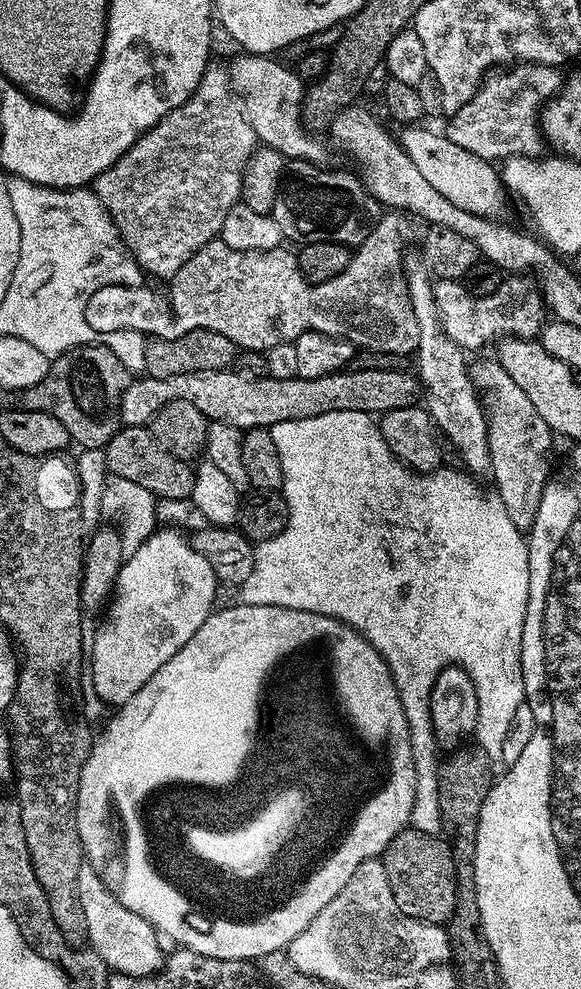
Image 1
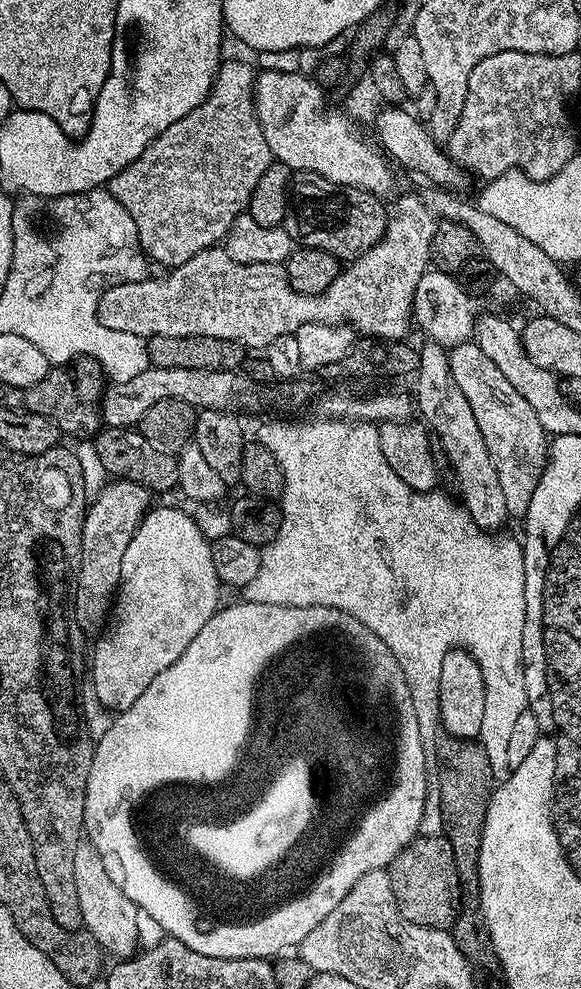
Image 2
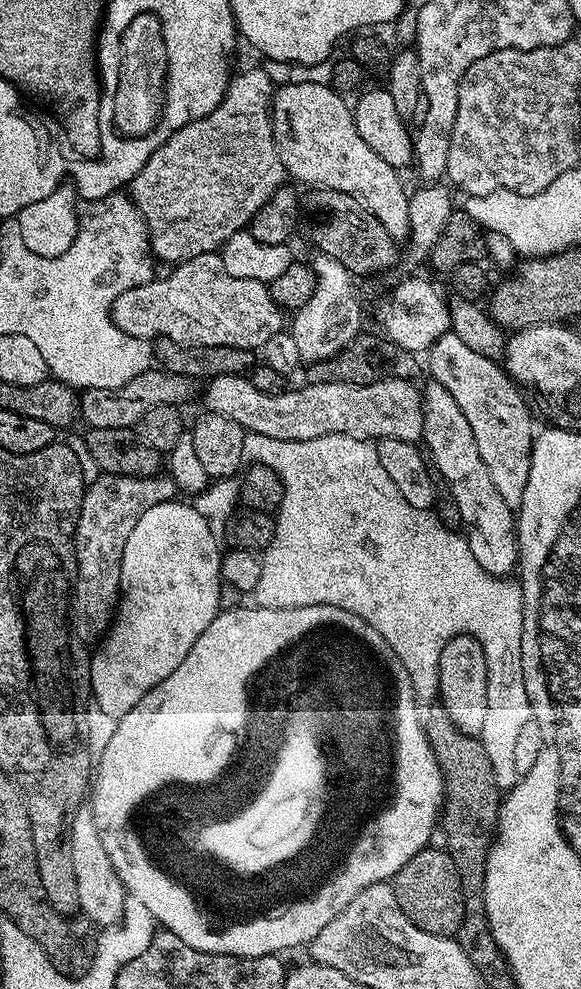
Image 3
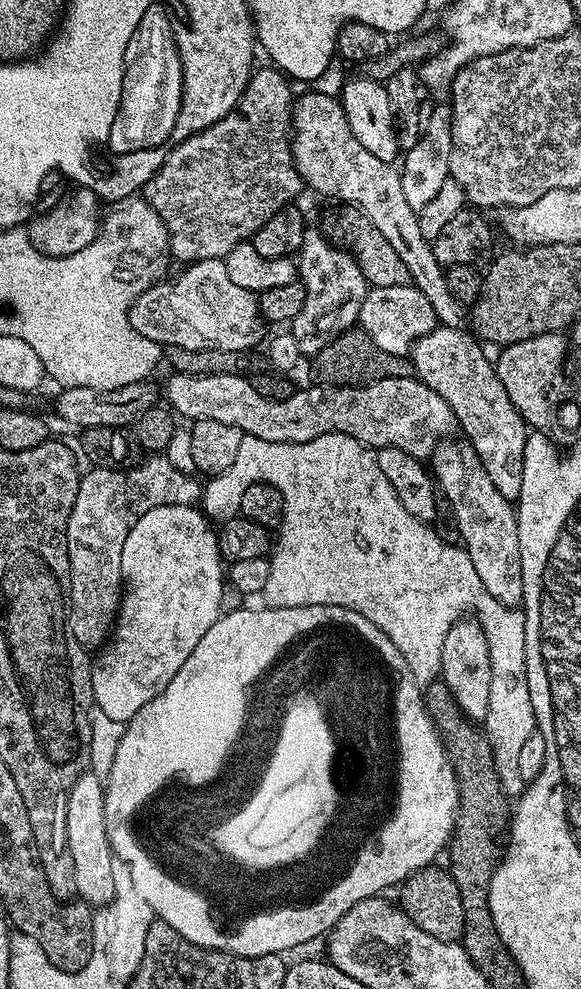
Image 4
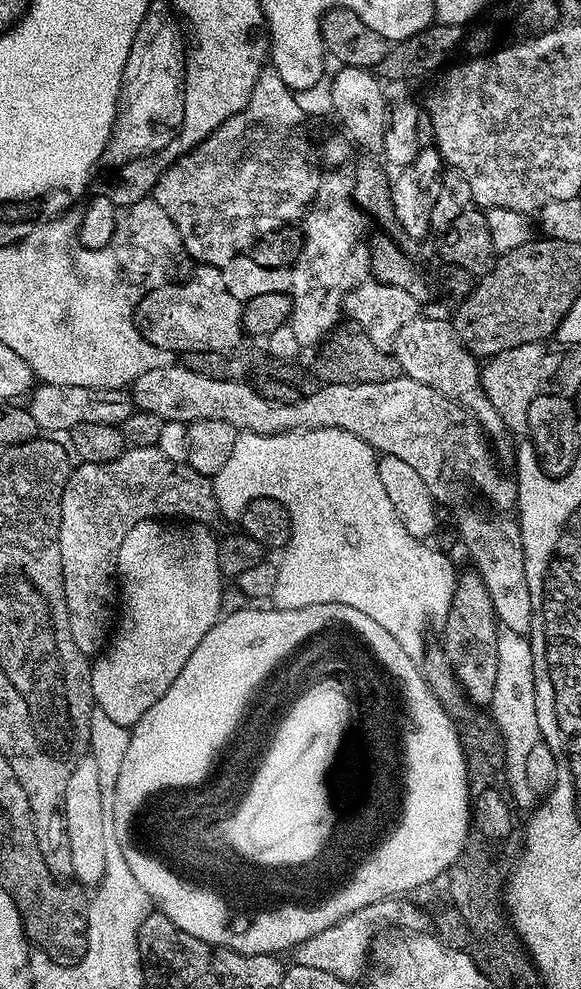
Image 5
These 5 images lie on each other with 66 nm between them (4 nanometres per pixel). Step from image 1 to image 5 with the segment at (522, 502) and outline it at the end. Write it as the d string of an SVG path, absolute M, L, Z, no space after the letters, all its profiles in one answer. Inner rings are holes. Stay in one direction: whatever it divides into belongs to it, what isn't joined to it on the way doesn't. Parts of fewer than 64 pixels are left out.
M417 318L410 321L406 326L402 326L402 330L398 330L396 335L394 355L401 364L403 375L422 382L438 390L444 396L449 396L457 404L461 404L480 423L480 427L484 429L484 435L494 441L494 448L499 459L511 461L514 448L513 445L508 445L507 438L509 437L506 435L506 429L498 410L492 405L490 398L486 398L484 387L480 385L481 365L477 357L473 356L468 351L468 347L458 339L455 328L447 319L424 319Z

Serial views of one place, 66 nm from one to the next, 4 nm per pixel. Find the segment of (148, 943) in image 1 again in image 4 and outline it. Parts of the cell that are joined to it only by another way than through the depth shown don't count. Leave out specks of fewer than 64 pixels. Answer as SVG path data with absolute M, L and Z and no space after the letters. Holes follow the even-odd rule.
M84 771L74 782L74 790L70 790L70 802L66 806L66 838L68 849L74 858L74 875L76 896L89 906L103 906L114 898L114 857L110 838L106 838L106 822L104 821L104 789L105 781L99 780L95 772Z

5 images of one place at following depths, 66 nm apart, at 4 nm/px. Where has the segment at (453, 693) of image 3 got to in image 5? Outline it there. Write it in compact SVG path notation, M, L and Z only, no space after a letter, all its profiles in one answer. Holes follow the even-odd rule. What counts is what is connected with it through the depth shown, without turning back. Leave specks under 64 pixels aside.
M474 570L459 573L456 592L452 595L452 609L442 622L442 628L444 628L442 647L450 658L454 674L458 676L458 682L462 682L466 694L475 704L491 705L494 698L494 682L498 678L498 621L494 606L490 602L490 594L486 592L482 578Z

